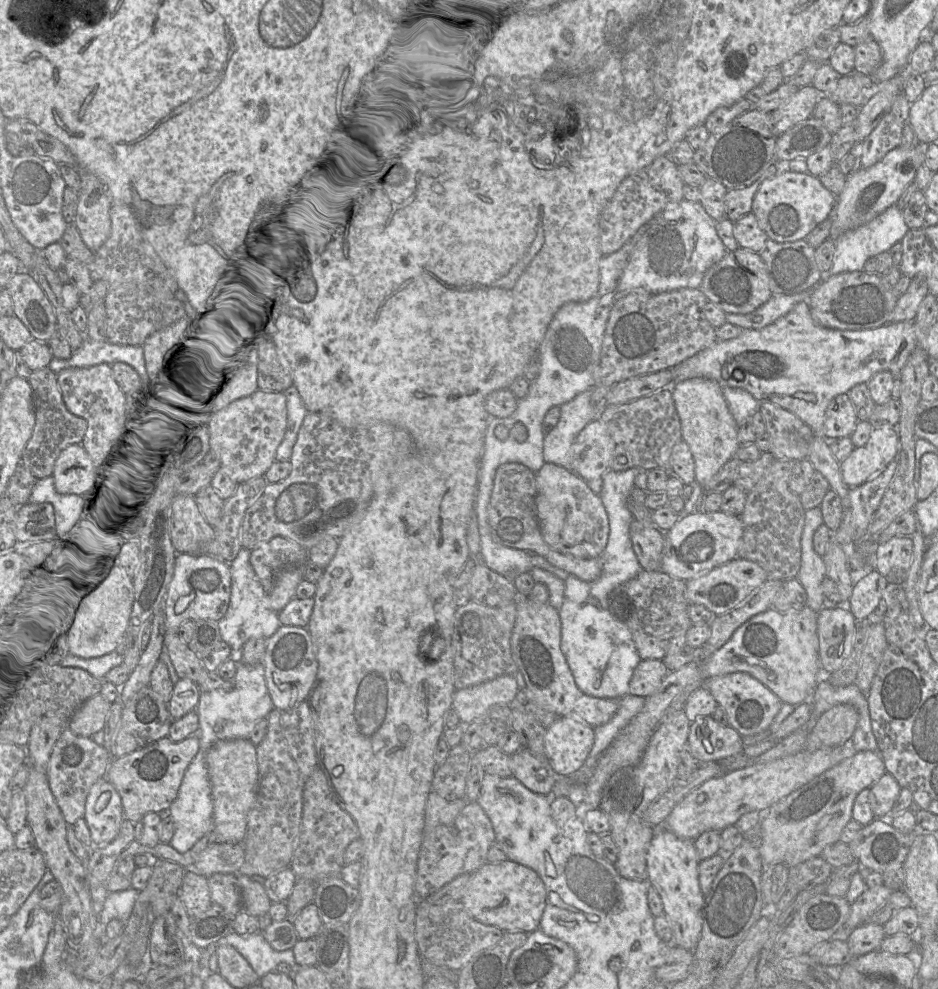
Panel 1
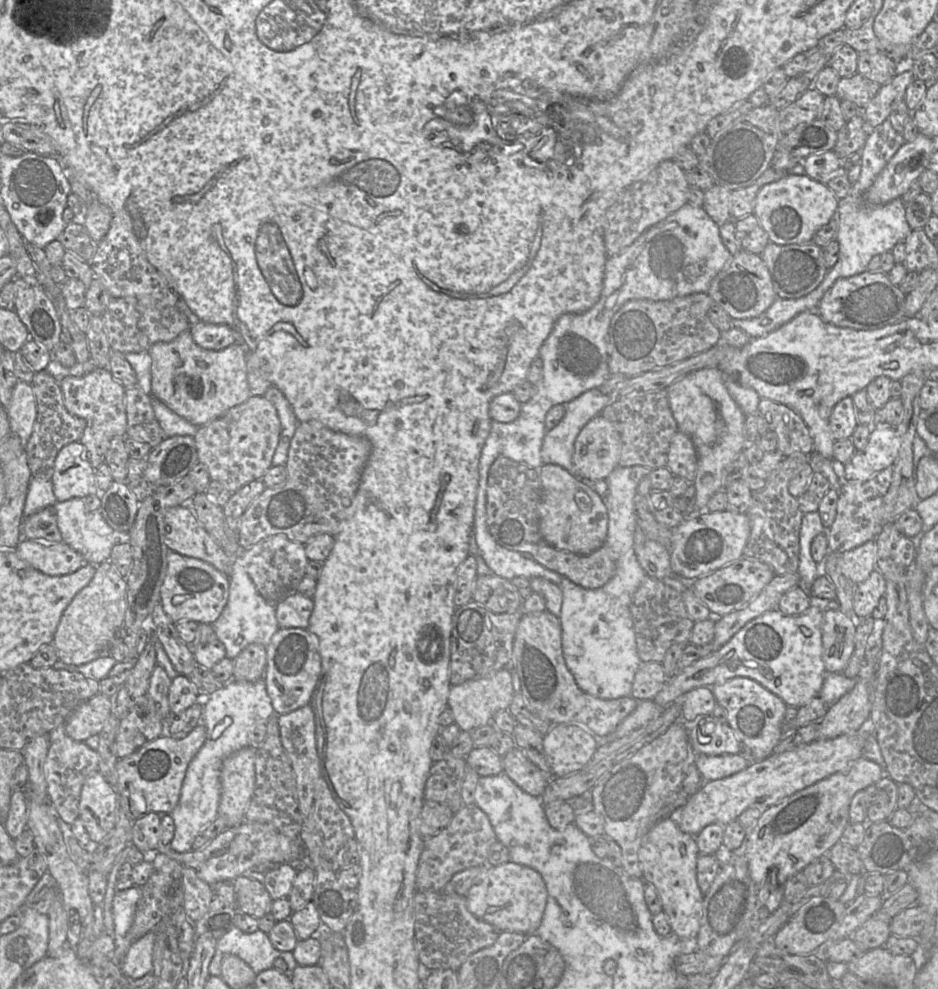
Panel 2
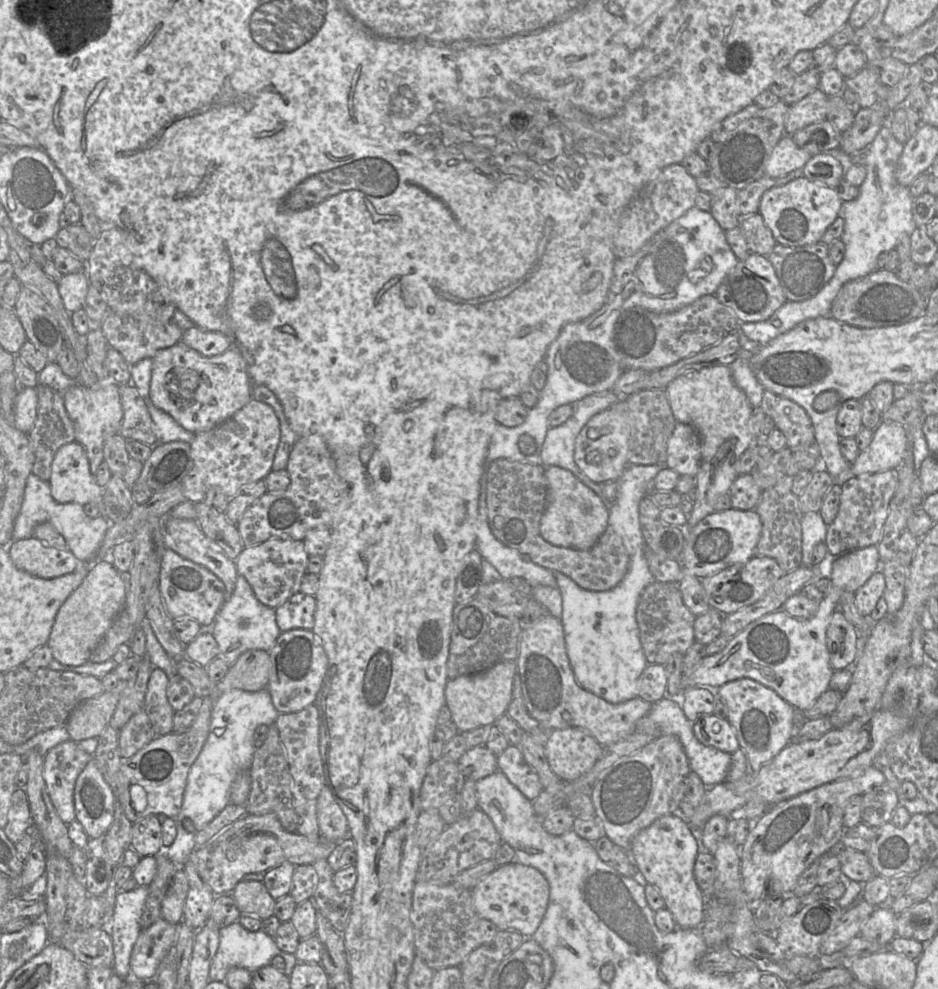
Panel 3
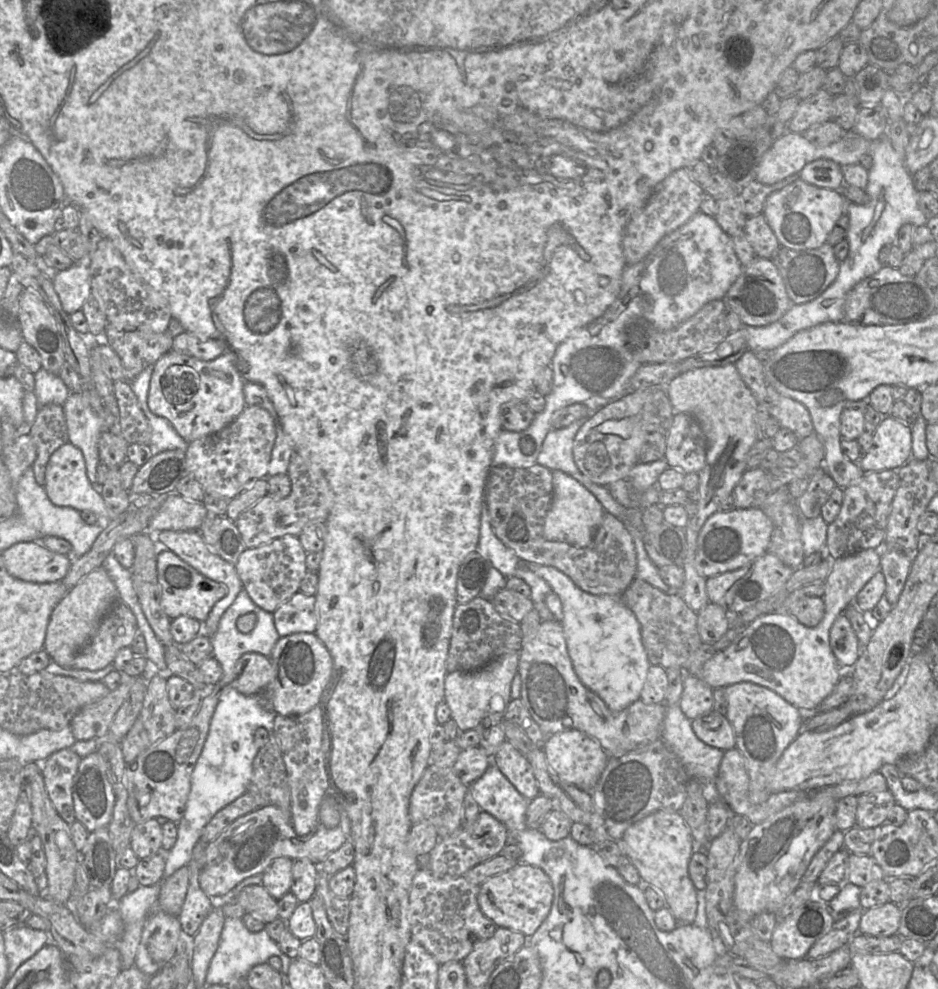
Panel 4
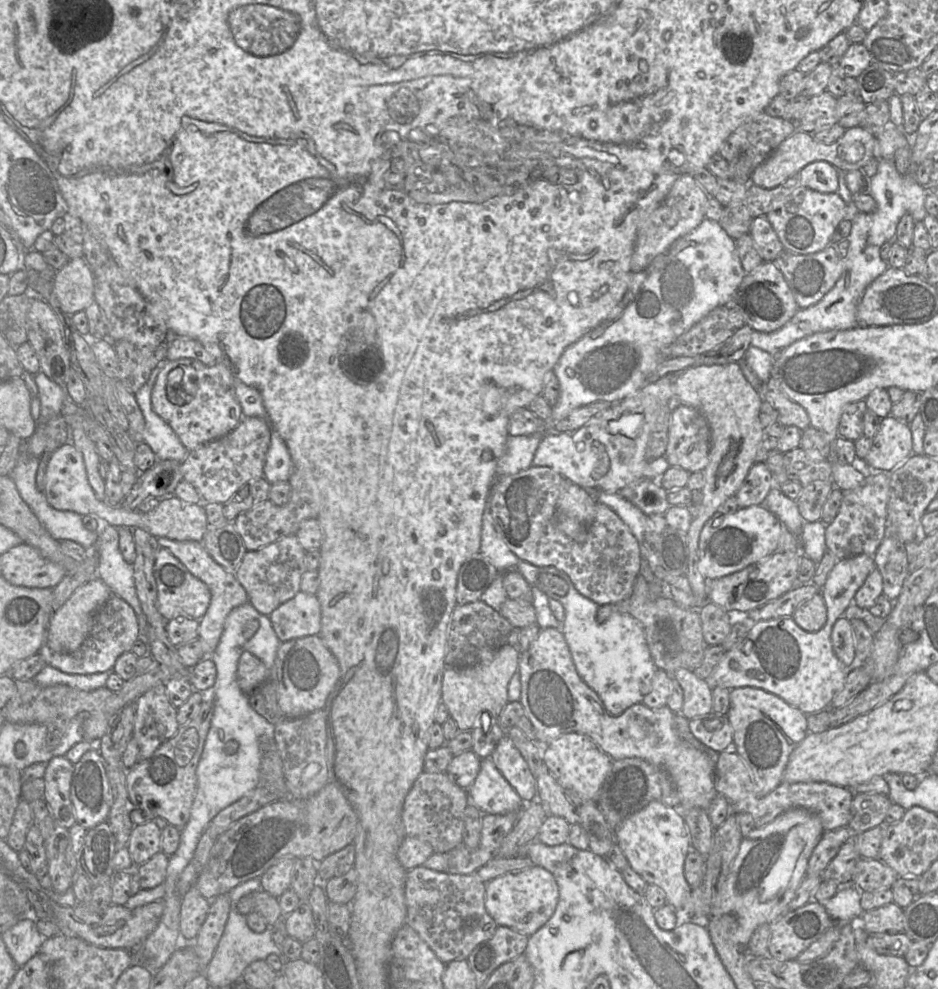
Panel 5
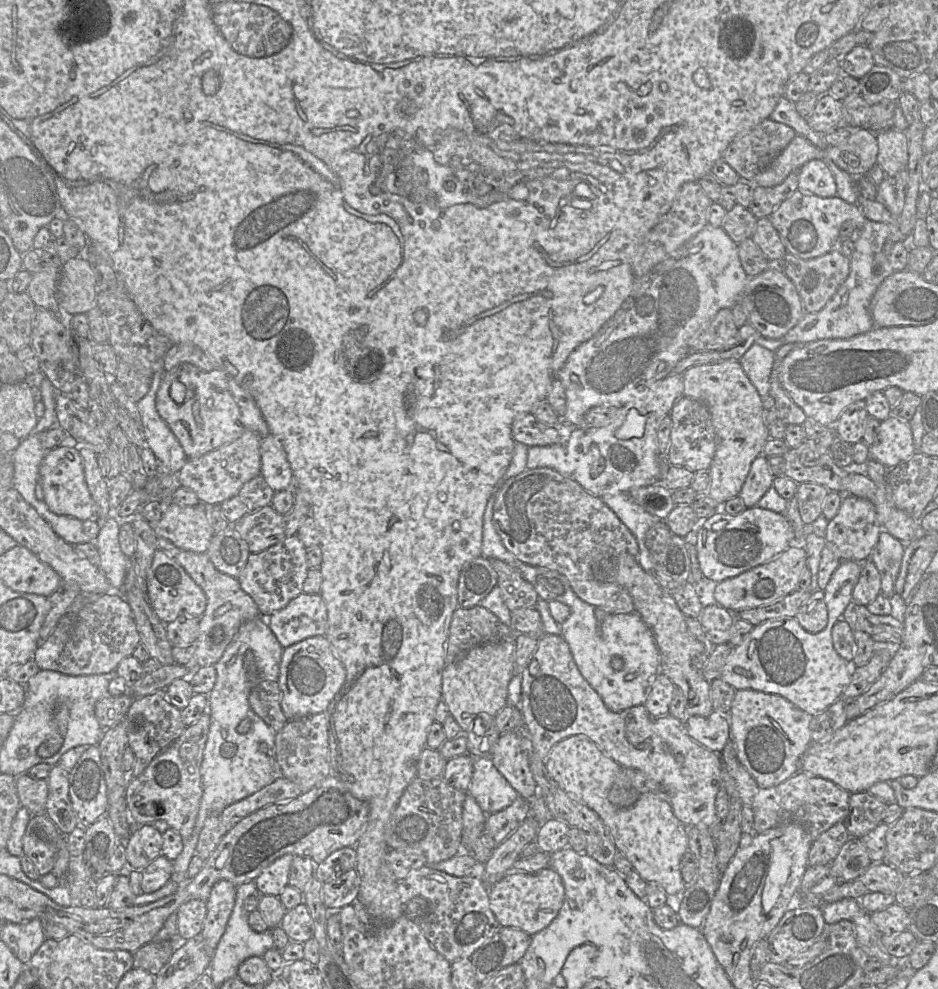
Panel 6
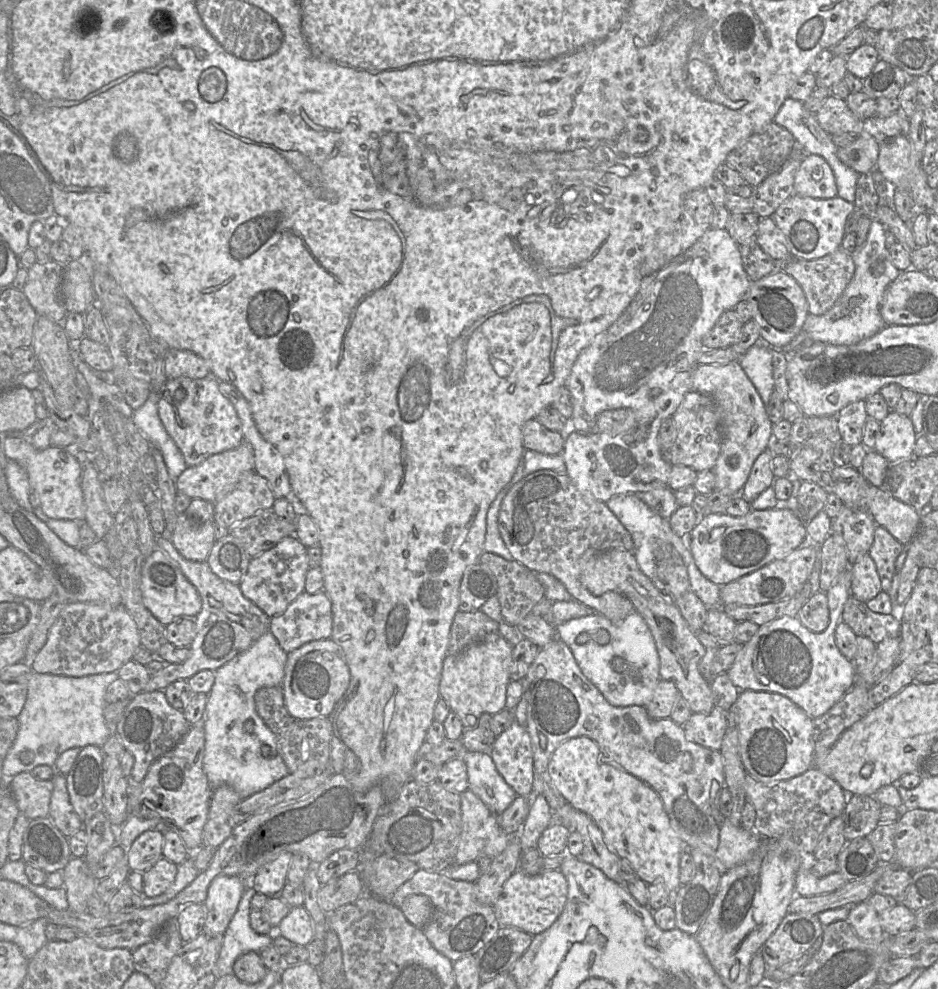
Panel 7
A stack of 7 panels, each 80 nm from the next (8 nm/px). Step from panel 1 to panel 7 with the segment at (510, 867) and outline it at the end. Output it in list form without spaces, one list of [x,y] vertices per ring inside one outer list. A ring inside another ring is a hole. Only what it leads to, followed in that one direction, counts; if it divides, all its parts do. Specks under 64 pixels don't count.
[[[518,869],[504,883],[493,909],[500,926],[514,927],[535,936],[557,920],[565,907],[567,895],[567,879],[560,870],[529,875]]]

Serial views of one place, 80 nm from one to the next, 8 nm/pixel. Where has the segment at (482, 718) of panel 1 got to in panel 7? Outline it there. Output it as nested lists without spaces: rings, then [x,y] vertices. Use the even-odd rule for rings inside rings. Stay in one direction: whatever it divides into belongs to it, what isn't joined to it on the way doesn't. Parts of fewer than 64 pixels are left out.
[[[498,632],[459,654],[447,654],[443,662],[440,697],[455,712],[465,729],[473,728],[483,713],[494,715],[506,708],[506,692],[510,680],[513,646]]]

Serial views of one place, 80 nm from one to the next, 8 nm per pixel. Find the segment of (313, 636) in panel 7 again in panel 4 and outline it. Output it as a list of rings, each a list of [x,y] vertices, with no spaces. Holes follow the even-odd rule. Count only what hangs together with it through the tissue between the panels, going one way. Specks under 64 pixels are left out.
[[[295,593],[273,613],[274,625],[281,637],[294,633],[315,633],[316,595]]]

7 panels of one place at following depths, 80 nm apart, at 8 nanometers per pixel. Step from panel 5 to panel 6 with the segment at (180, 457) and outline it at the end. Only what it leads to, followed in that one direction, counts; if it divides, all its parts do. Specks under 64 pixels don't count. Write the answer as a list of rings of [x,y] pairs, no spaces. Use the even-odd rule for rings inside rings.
[[[156,371],[147,394],[137,402],[141,416],[140,427],[145,445],[155,454],[163,470],[177,474],[187,462],[187,456],[179,441],[160,417],[156,405],[156,393],[165,371]]]

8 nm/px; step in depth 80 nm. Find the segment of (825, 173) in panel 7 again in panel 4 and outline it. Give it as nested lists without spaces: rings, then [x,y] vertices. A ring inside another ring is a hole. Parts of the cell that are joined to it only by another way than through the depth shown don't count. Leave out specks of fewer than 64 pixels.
[[[824,158],[806,164],[799,172],[799,177],[808,184],[831,190],[839,190],[844,184],[841,165]]]

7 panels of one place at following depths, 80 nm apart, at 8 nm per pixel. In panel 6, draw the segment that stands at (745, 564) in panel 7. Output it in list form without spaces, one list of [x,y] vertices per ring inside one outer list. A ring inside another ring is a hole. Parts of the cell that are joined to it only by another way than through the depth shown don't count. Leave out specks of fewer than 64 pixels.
[[[754,506],[737,515],[727,514],[719,508],[699,528],[696,549],[699,566],[706,581],[718,583],[769,561],[795,544],[795,533],[785,514]]]

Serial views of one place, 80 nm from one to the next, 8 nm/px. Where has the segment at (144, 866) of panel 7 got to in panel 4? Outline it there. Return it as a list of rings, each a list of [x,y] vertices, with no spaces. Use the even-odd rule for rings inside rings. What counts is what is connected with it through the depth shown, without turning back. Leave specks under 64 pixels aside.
[[[152,818],[134,825],[130,848],[140,860],[145,859],[162,852],[162,839],[162,826]]]

